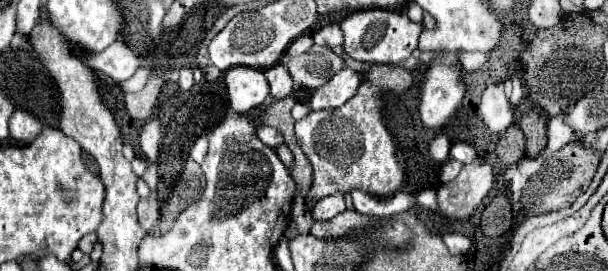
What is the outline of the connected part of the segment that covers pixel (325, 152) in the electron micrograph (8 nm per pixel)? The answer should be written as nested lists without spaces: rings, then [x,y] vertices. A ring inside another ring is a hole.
[[[344,59],[344,63],[356,73],[364,73],[358,93],[334,111],[310,111],[296,123],[298,143],[314,167],[314,183],[306,195],[308,207],[332,193],[364,191],[376,197],[392,197],[404,179],[396,161],[394,139],[382,119],[382,105],[386,95],[408,91],[414,73],[400,65],[368,65],[354,59]]]

